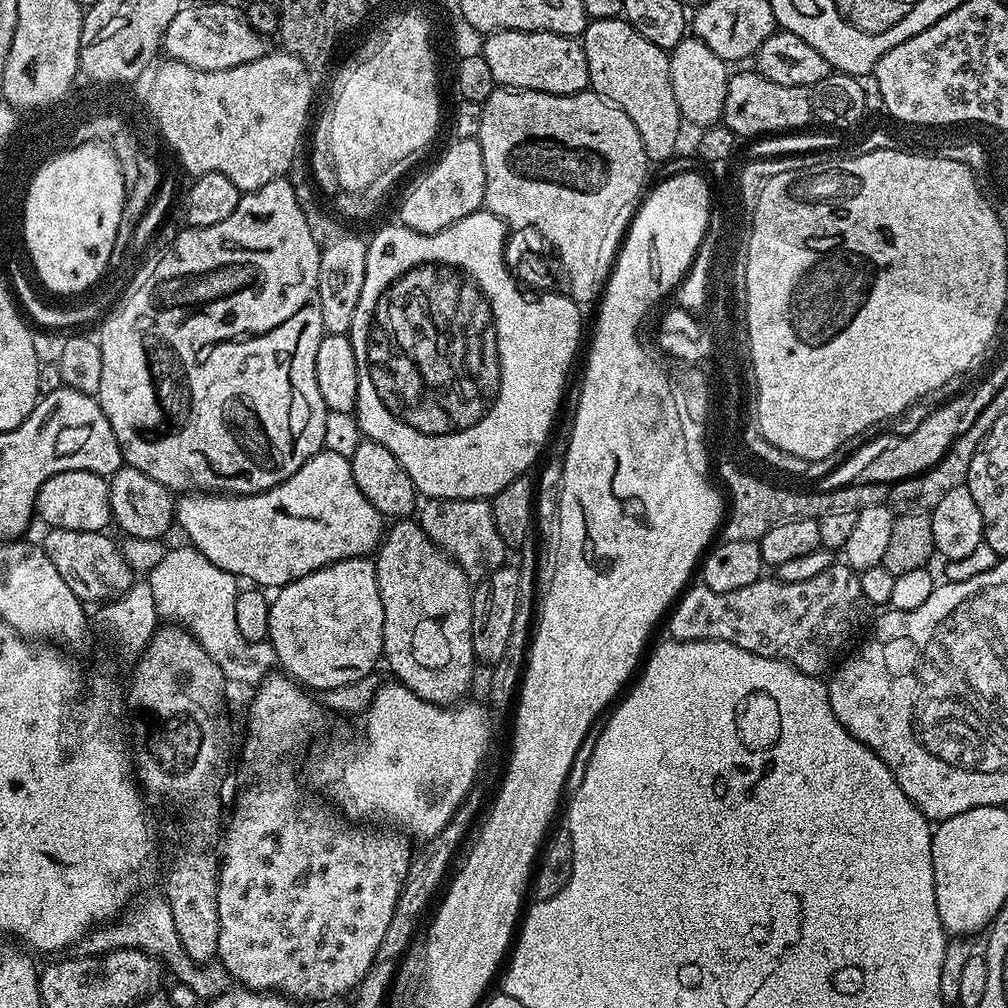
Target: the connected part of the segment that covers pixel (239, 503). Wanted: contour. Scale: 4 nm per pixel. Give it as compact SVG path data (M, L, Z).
M321 450L314 458L310 458L297 472L290 474L290 478L286 482L282 482L265 492L256 492L252 496L234 496L231 494L181 495L176 505L176 524L178 528L181 528L188 535L188 538L186 538L187 543L205 555L210 562L214 562L215 566L229 571L230 574L237 578L243 578L245 576L248 582L264 590L269 590L268 588L279 590L286 587L290 582L294 582L306 574L316 572L319 568L324 568L327 564L333 564L339 560L349 560L355 556L371 557L377 551L377 548L379 548L382 537L386 532L385 517L380 515L380 511L365 498L362 490L358 490L358 486L354 482L351 459L342 454L334 454L327 450Z

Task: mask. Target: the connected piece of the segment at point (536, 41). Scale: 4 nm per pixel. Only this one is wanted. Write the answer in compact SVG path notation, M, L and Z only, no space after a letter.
M506 30L483 37L482 55L497 85L525 92L545 92L555 96L569 96L589 87L588 63L584 45L571 36L559 36L549 32L519 32Z

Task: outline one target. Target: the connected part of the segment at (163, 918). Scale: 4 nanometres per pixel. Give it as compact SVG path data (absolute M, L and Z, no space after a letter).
M163 895L152 896L149 900L142 901L137 908L129 907L115 922L93 928L80 941L78 952L82 956L101 956L103 952L113 952L116 948L137 948L155 956L166 965L167 971L169 968L176 975L175 979L179 983L190 986L190 990L194 990L194 994L198 994L201 1001L212 1000L215 996L228 991L230 987L230 977L223 964L219 962L195 964L190 954L186 954L186 950L180 945L178 930L174 927L174 914Z

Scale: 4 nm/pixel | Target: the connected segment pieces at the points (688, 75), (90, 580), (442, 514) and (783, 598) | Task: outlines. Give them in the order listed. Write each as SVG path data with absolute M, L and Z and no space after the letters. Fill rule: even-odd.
M685 35L678 46L671 49L670 82L674 86L674 98L678 98L678 110L681 121L697 124L700 130L705 130L721 123L728 89L729 65L706 42L697 40L695 36Z
M54 528L45 531L42 545L54 562L55 569L70 586L77 598L83 602L98 600L109 602L130 590L134 583L132 567L124 561L124 549L108 537L107 531L87 532L86 530L62 530Z
M425 499L418 508L418 523L430 539L458 565L472 582L479 582L494 570L505 567L506 549L498 526L494 526L492 505L482 500Z
M833 562L826 570L822 570L822 574L809 578L807 582L782 582L775 578L761 578L750 582L750 586L725 592L710 590L703 582L697 583L697 588L691 588L675 601L667 617L667 635L671 639L730 642L734 646L742 646L742 650L786 662L811 676L823 677L849 651L848 643L860 631L863 633L869 627L870 617L874 612L866 594L862 594L862 582L858 573L843 562Z

